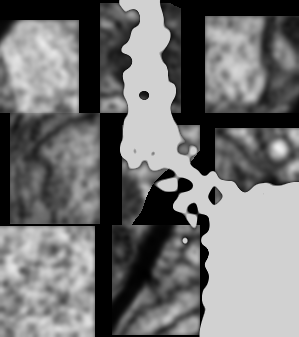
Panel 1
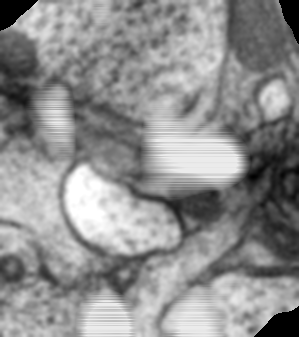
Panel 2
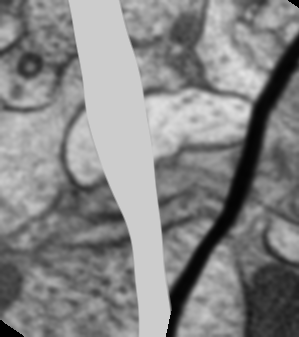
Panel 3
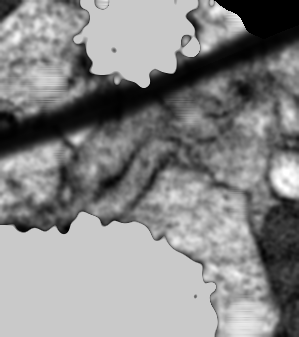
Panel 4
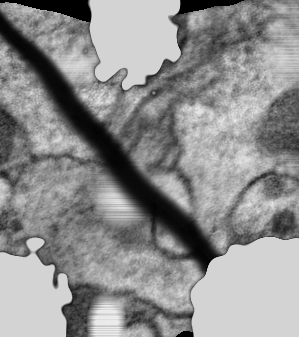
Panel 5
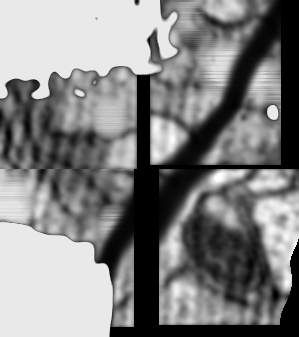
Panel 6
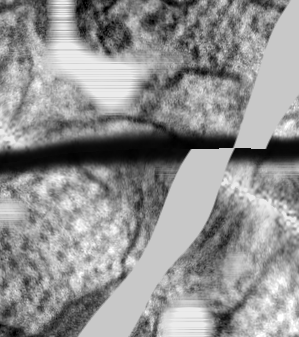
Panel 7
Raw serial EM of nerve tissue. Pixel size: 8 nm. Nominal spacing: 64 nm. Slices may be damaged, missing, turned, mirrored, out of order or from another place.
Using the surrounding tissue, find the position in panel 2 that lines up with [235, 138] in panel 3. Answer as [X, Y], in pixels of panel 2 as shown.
[167, 208]

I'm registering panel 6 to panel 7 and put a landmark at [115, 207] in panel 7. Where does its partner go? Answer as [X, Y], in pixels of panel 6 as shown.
[82, 236]

